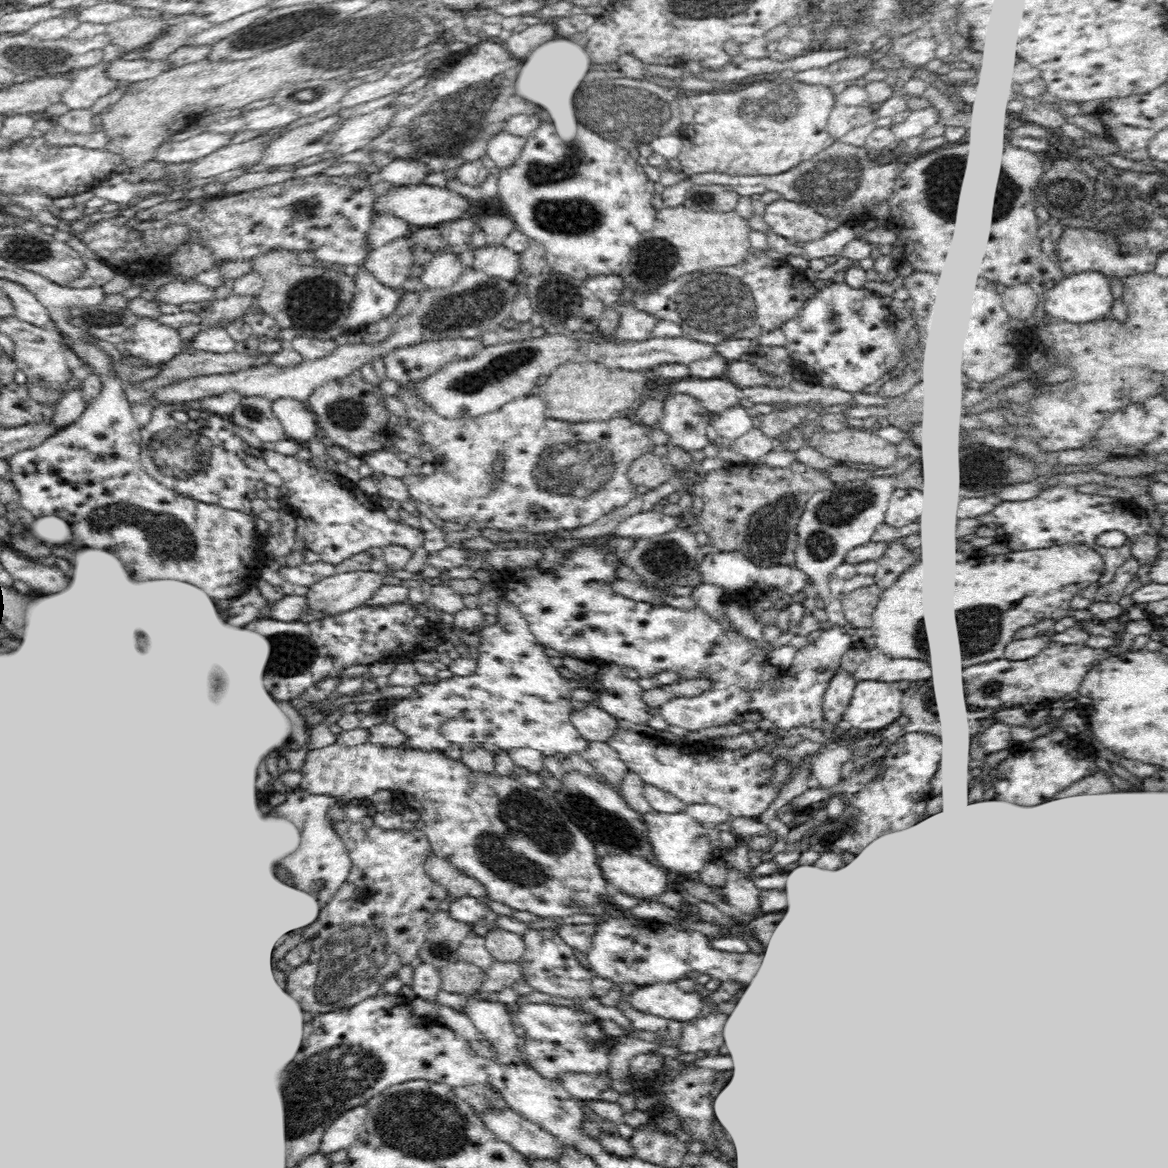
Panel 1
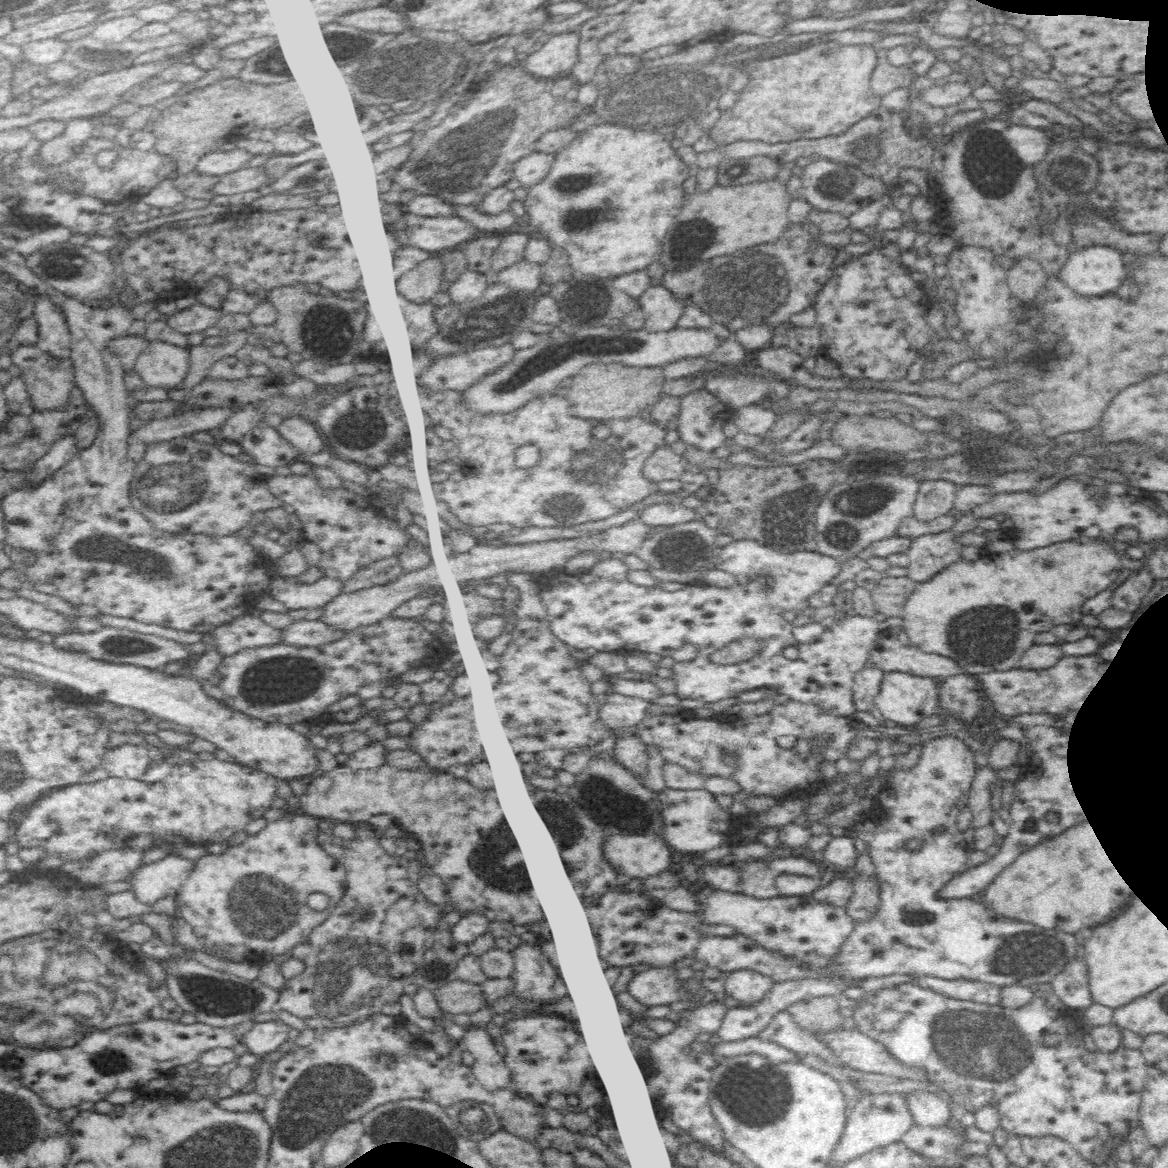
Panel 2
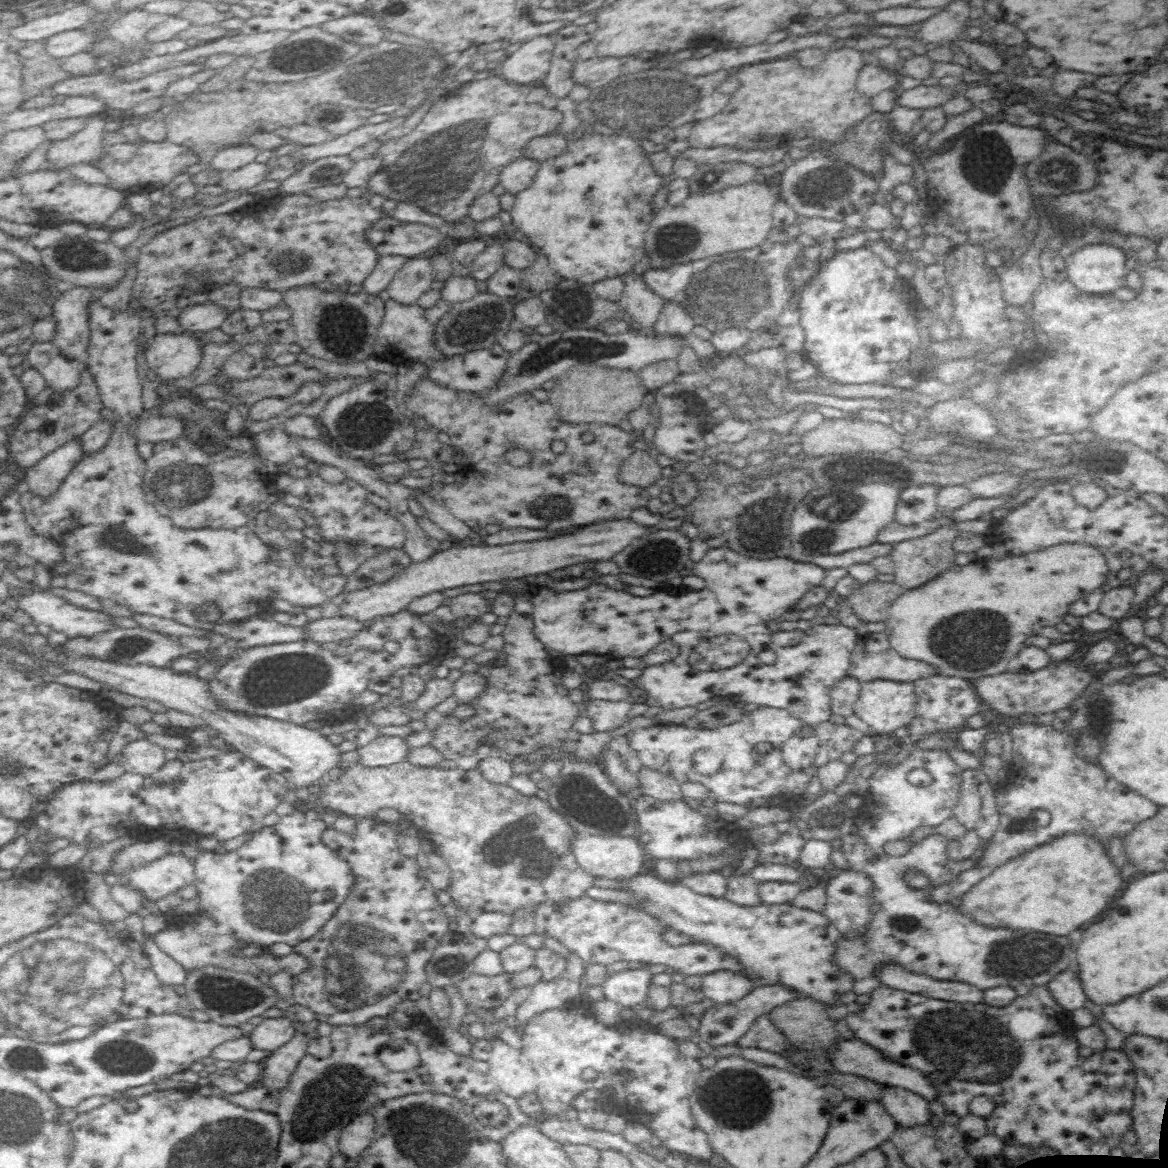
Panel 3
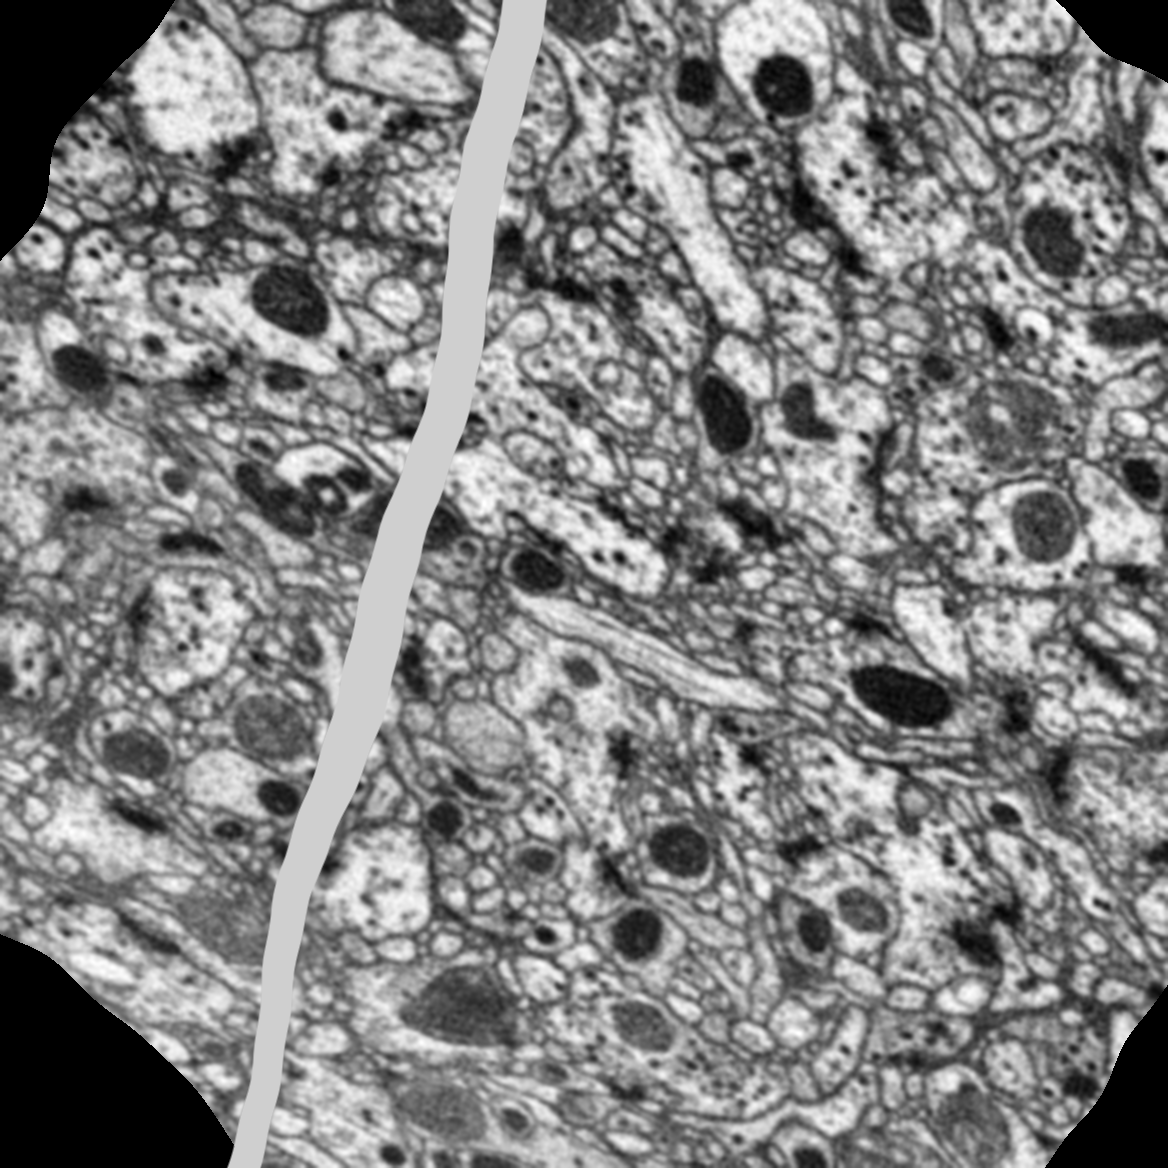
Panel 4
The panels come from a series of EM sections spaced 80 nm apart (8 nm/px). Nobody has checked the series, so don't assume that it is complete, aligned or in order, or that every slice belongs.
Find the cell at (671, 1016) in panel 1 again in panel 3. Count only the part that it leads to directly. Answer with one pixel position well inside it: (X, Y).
(629, 989)

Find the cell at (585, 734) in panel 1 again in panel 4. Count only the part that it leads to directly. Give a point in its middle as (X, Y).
(657, 470)

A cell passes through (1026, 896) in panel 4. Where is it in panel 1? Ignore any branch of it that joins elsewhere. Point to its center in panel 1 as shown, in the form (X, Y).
(47, 582)

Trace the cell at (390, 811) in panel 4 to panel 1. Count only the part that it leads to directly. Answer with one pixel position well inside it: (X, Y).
(636, 326)

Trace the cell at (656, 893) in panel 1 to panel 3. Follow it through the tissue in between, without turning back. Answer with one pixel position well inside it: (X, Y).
(615, 858)

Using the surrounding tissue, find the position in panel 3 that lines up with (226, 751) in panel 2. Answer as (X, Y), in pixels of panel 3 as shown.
(237, 748)

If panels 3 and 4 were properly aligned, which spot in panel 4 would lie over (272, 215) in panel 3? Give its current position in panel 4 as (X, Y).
(626, 1071)

